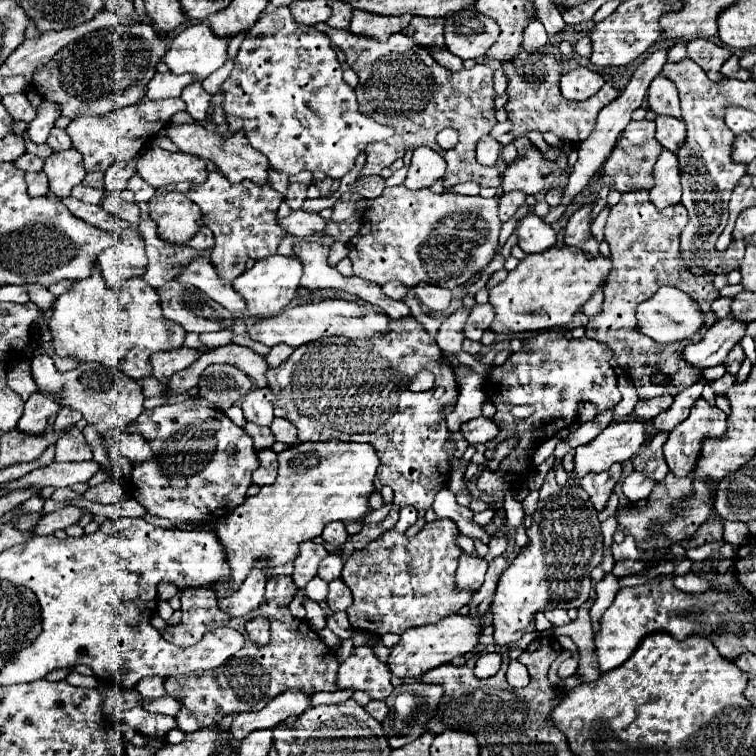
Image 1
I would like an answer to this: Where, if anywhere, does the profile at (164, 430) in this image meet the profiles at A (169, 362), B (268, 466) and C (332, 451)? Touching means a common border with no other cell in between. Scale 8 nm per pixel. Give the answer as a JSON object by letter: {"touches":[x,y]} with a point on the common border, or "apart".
{"A":"apart","B":{"touches":[257,468]},"C":{"touches":[230,511]}}

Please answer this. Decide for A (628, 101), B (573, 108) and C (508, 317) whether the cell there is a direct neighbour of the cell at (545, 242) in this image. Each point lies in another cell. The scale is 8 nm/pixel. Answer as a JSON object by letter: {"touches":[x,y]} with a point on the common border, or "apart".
{"A":{"touches":[544,221]},"B":"apart","C":{"touches":[542,251]}}

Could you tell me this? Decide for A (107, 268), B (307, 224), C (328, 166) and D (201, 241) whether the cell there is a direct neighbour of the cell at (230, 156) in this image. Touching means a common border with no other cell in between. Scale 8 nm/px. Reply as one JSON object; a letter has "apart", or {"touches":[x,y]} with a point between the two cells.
{"A":"apart","B":"apart","C":{"touches":[244,136]},"D":"apart"}

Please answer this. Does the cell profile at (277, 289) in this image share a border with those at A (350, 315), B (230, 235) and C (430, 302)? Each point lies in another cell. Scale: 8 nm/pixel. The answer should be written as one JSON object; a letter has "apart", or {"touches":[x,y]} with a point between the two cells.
{"A":{"touches":[273,314]},"B":{"touches":[265,256]},"C":"apart"}

